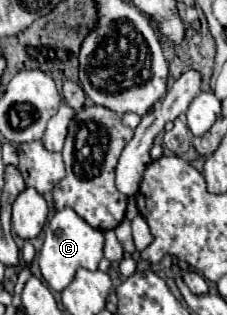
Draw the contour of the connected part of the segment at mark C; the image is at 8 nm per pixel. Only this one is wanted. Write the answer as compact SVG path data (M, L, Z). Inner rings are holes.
M71 208L55 212L53 220L45 226L45 242L43 242L43 248L39 254L39 268L41 268L45 282L53 290L61 292L71 284L71 280L79 268L97 270L97 266L103 258L103 244L105 244L103 232L89 226Z

